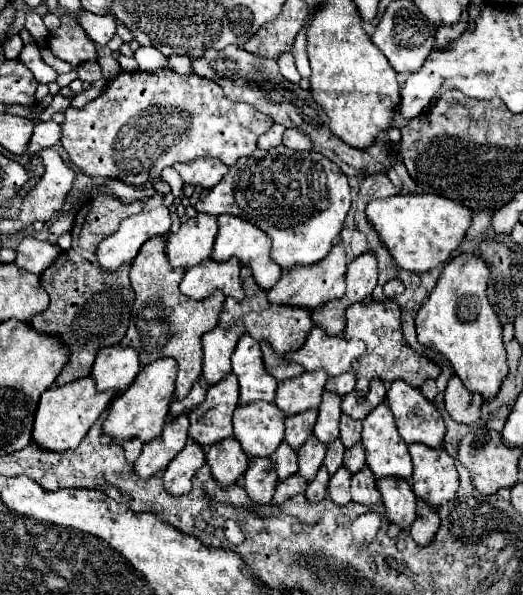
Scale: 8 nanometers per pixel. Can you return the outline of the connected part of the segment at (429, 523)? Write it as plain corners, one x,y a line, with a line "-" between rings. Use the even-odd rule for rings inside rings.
417,500
417,518
411,526
411,538
421,544
421,546
429,546
429,542
433,542
433,536
439,530
439,516
433,508
429,508
425,502

